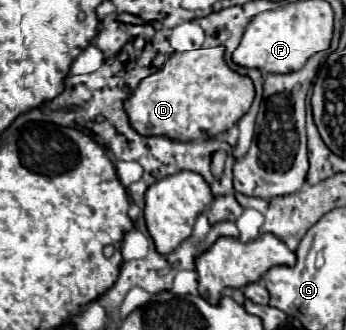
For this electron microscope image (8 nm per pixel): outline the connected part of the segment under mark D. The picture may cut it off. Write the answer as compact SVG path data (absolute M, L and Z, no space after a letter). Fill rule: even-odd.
M223 46L173 52L165 66L139 82L125 100L131 126L143 136L167 136L173 140L207 140L225 132L249 110L255 90L249 76L241 76L225 64Z

